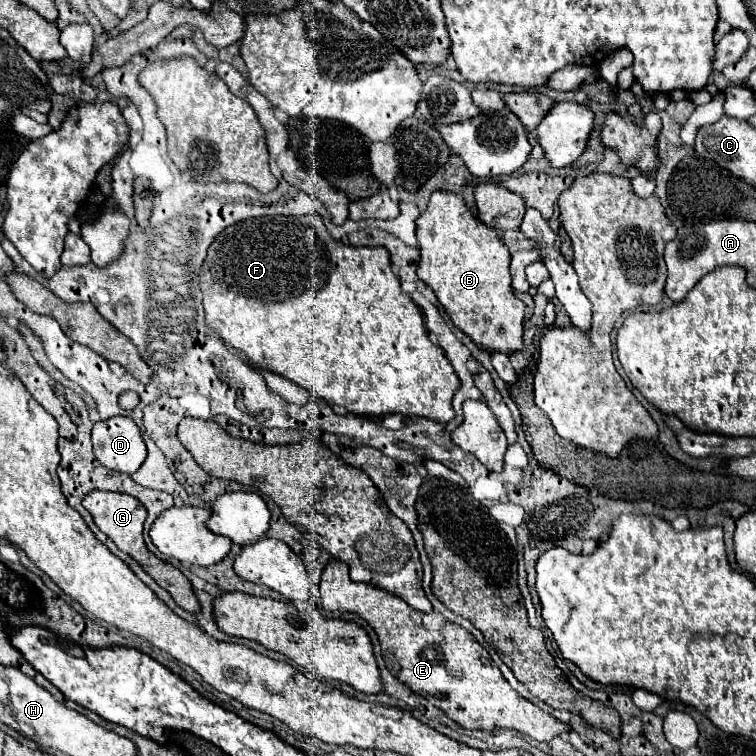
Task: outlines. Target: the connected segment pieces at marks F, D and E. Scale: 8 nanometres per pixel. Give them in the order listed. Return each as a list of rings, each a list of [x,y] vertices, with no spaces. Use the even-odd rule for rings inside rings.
[[[319,213],[305,215],[305,217],[275,215],[275,217],[245,219],[221,231],[211,243],[207,257],[203,261],[201,293],[203,293],[205,323],[211,335],[217,335],[225,345],[239,351],[249,365],[285,377],[287,381],[307,389],[315,399],[323,399],[329,405],[337,405],[347,409],[349,413],[367,415],[367,417],[399,413],[403,417],[425,417],[439,423],[449,423],[455,417],[451,409],[451,399],[453,399],[453,393],[459,389],[459,379],[455,379],[455,371],[451,371],[451,365],[447,363],[447,359],[443,359],[443,353],[439,351],[439,347],[431,343],[419,307],[413,303],[413,299],[407,293],[401,291],[399,279],[391,271],[391,261],[387,251],[380,246],[353,246],[335,241],[325,229],[323,217]]]
[[[119,415],[95,423],[91,441],[97,461],[119,473],[135,473],[147,455],[141,431],[129,417]]]
[[[329,561],[321,575],[321,605],[327,611],[351,611],[365,619],[377,633],[387,669],[399,683],[441,709],[449,719],[465,729],[517,729],[537,741],[551,741],[567,733],[567,725],[539,709],[529,699],[521,697],[501,675],[489,653],[475,637],[443,619],[437,611],[419,613],[403,605],[397,595],[391,595],[369,583],[349,579],[349,567],[343,561]]]

